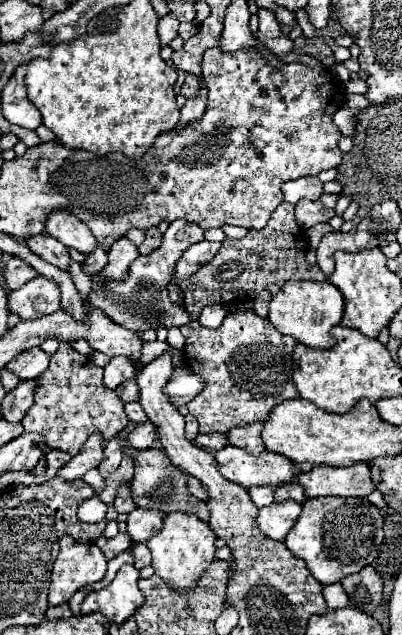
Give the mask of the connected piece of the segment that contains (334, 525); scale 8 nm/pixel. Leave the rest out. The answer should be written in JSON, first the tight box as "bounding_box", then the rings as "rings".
{"bounding_box":[286,497,384,583],"rings":[[[318,497],[304,501],[302,515],[286,537],[286,547],[294,557],[306,561],[310,573],[322,583],[338,583],[344,575],[356,573],[370,565],[384,541],[382,515],[368,499]]]}

